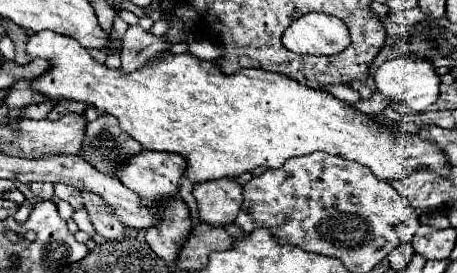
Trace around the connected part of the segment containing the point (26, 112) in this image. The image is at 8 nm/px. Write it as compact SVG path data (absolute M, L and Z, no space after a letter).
M47 99L45 103L39 103L39 105L29 105L27 109L23 109L21 111L21 115L19 117L23 117L23 119L43 119L43 117L47 117L47 113L53 109L53 103Z

